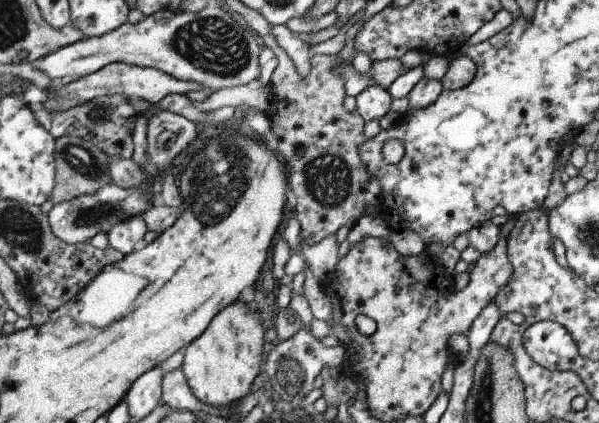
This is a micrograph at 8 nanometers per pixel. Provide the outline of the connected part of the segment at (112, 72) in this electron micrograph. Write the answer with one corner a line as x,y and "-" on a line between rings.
111,63
89,76
76,79
69,84
62,85
54,83
50,87
47,87
45,89
47,98
40,106
49,111
62,113
63,111
72,109
74,106
89,102
94,98
114,94
126,94
128,97
142,98
153,105
160,103
166,96
186,95
192,90
201,89
208,91
207,88
204,88
199,83
179,80
159,69
138,67
127,63

